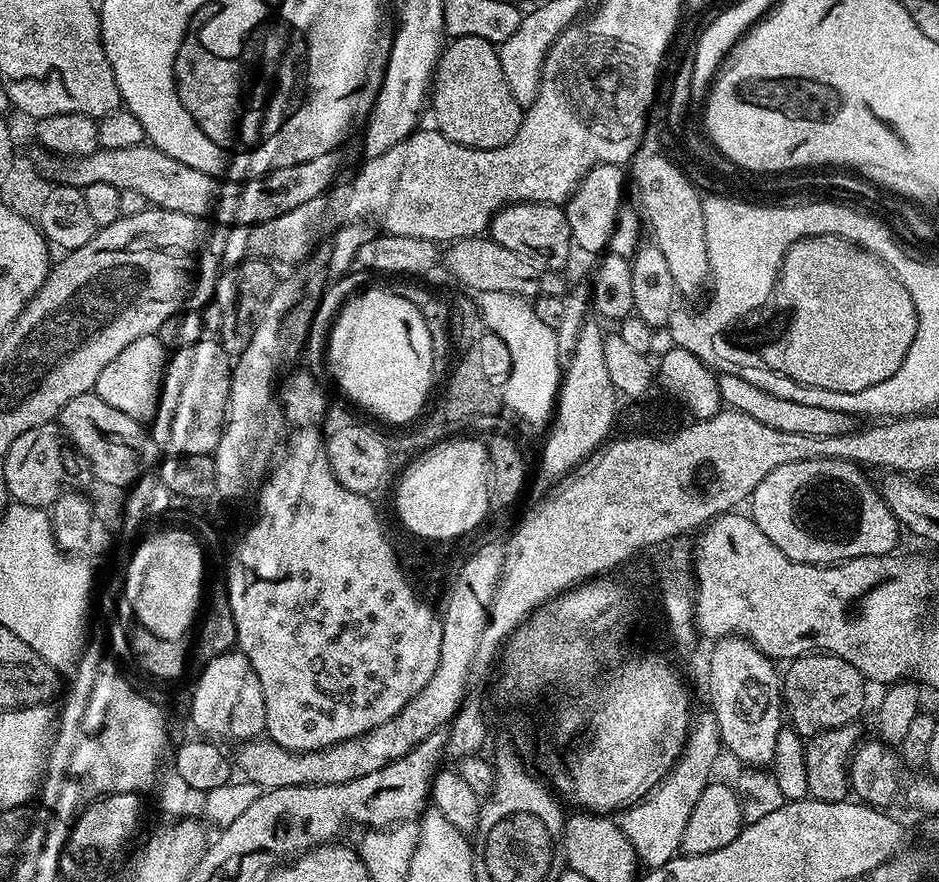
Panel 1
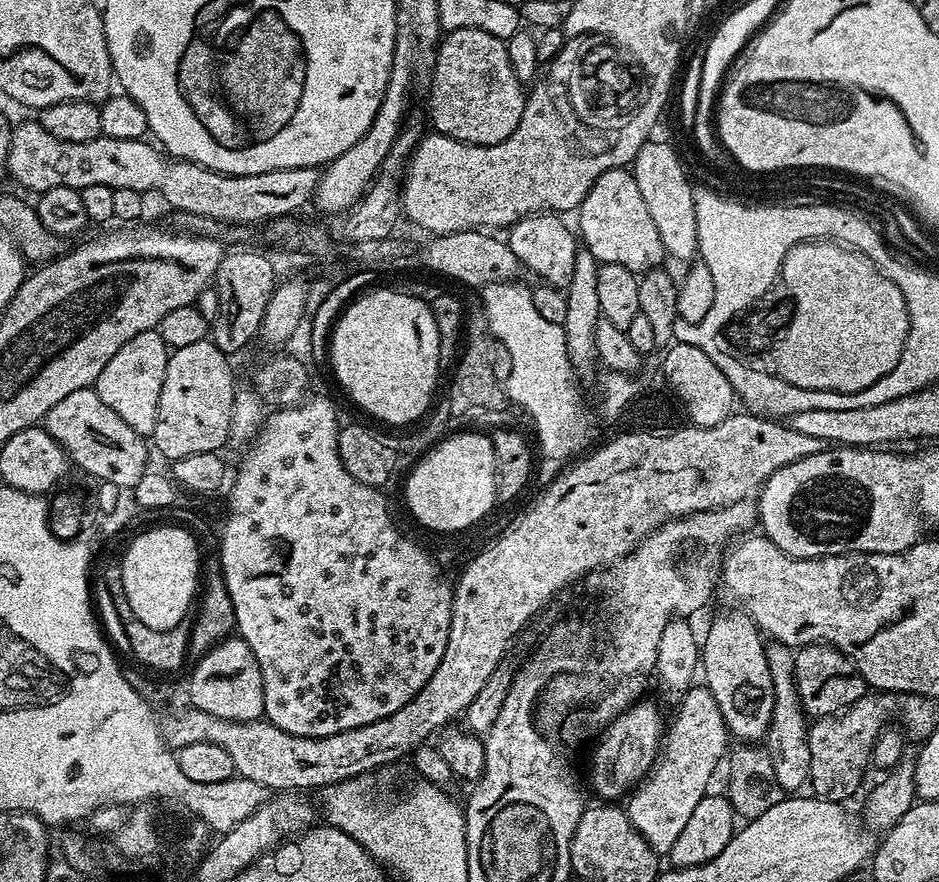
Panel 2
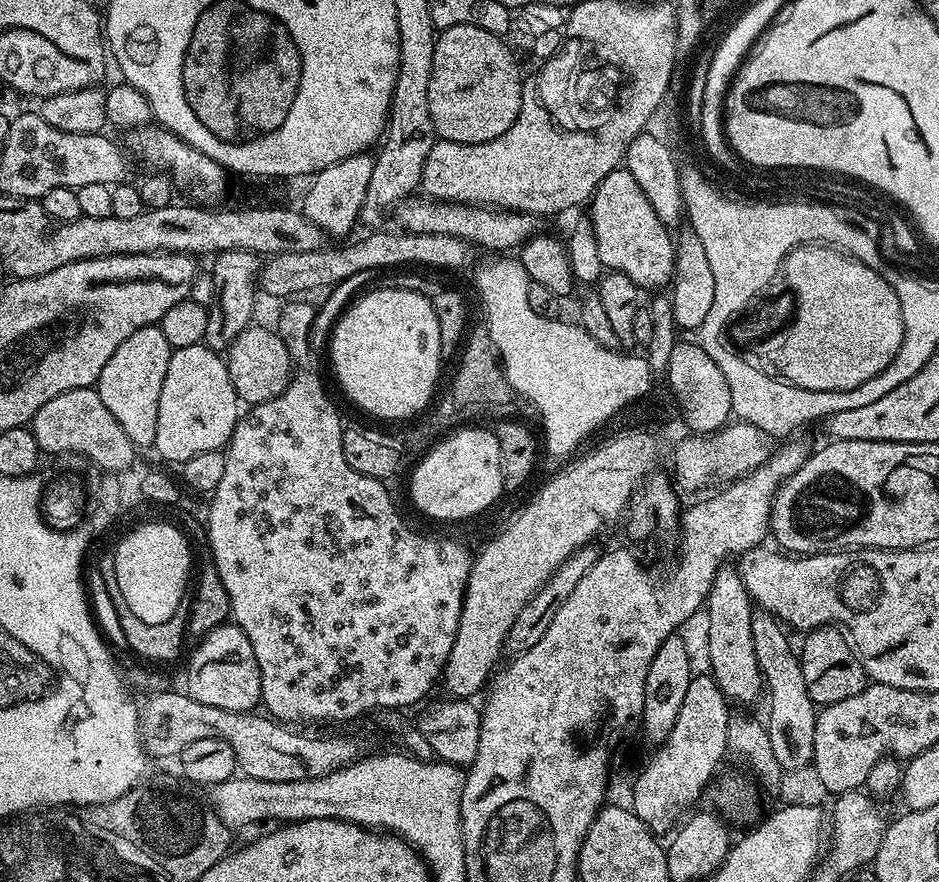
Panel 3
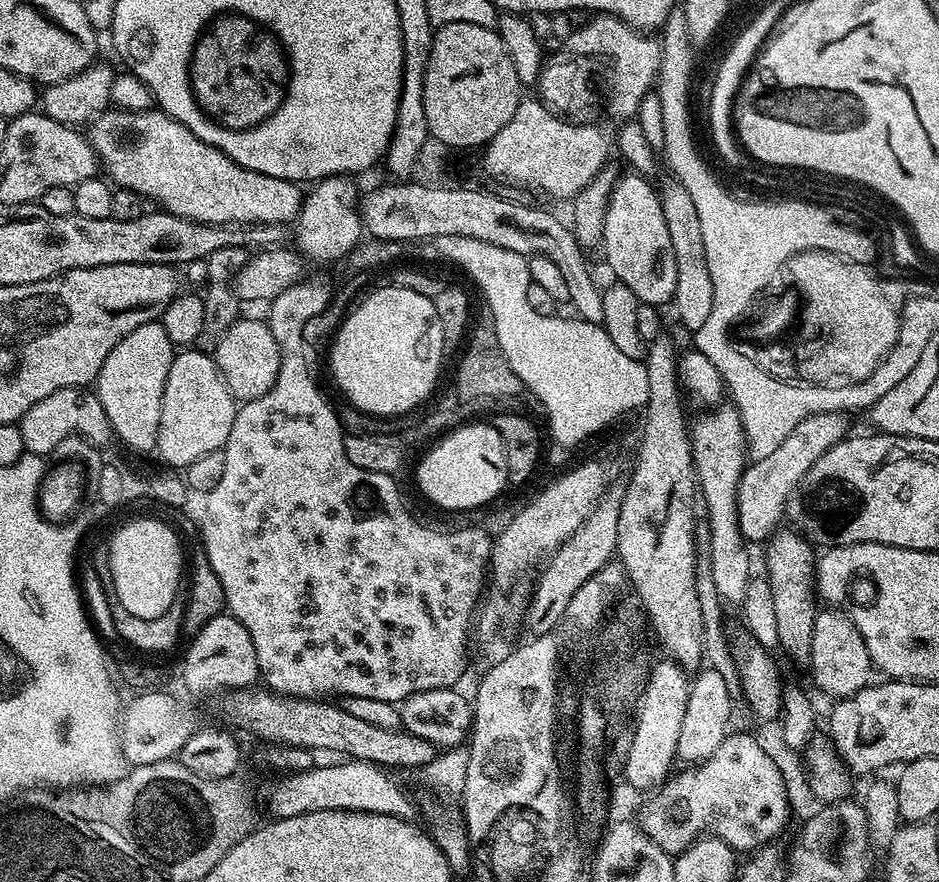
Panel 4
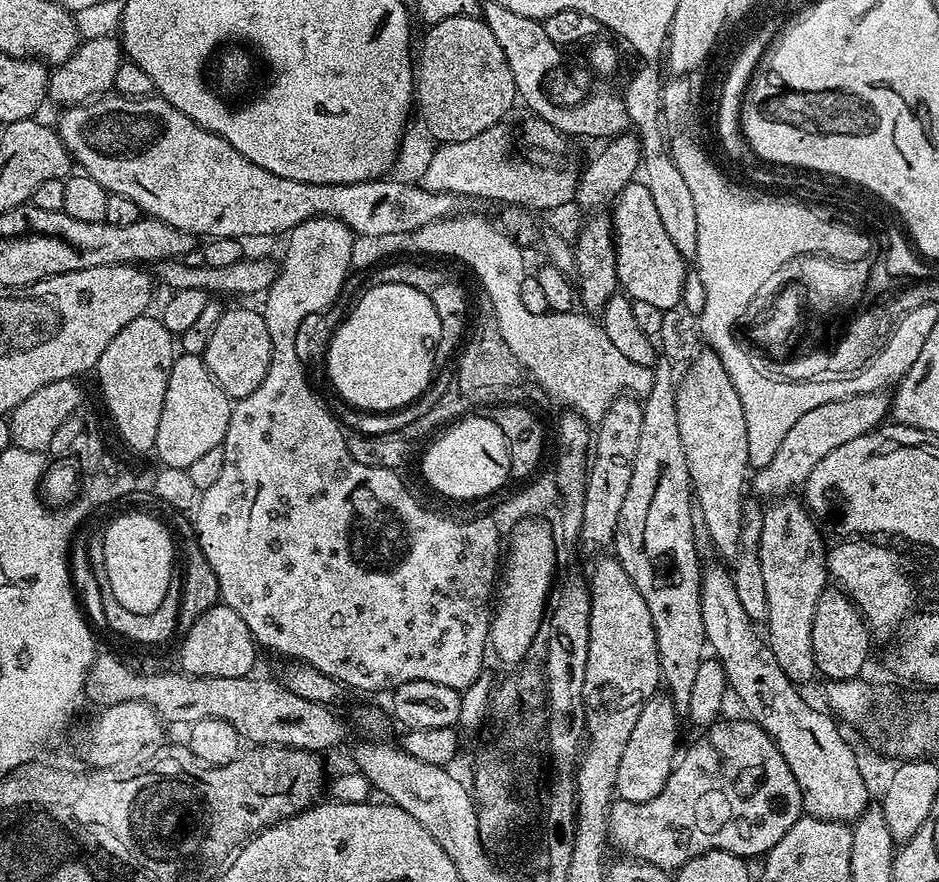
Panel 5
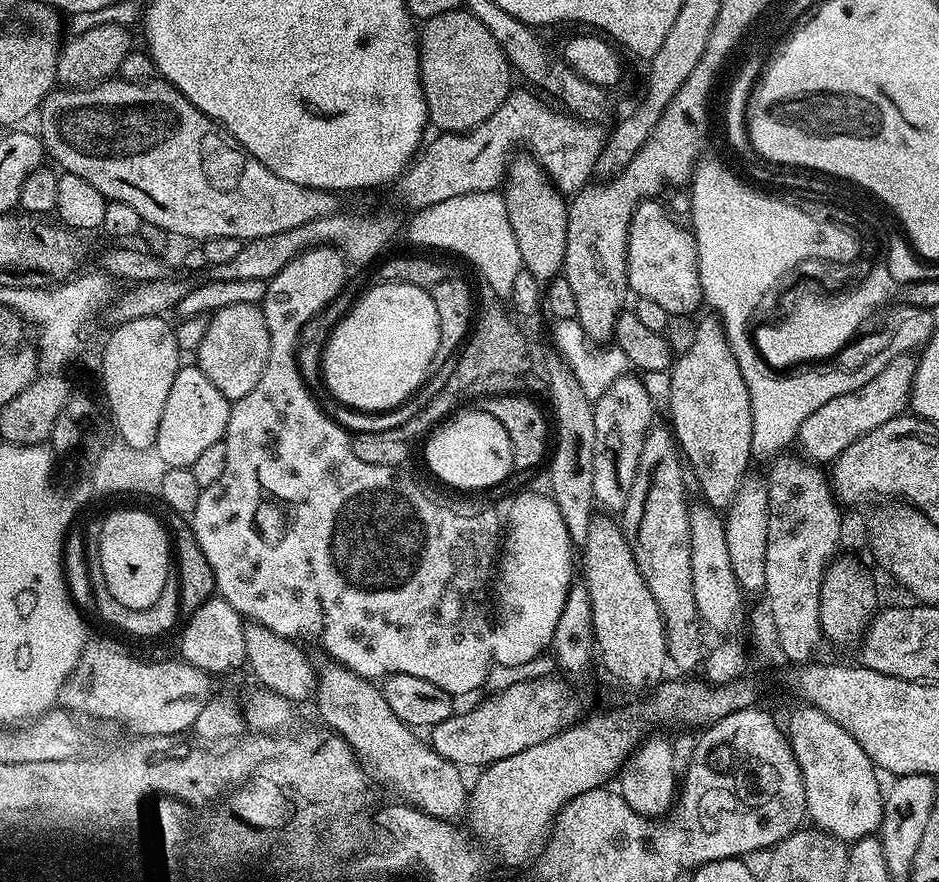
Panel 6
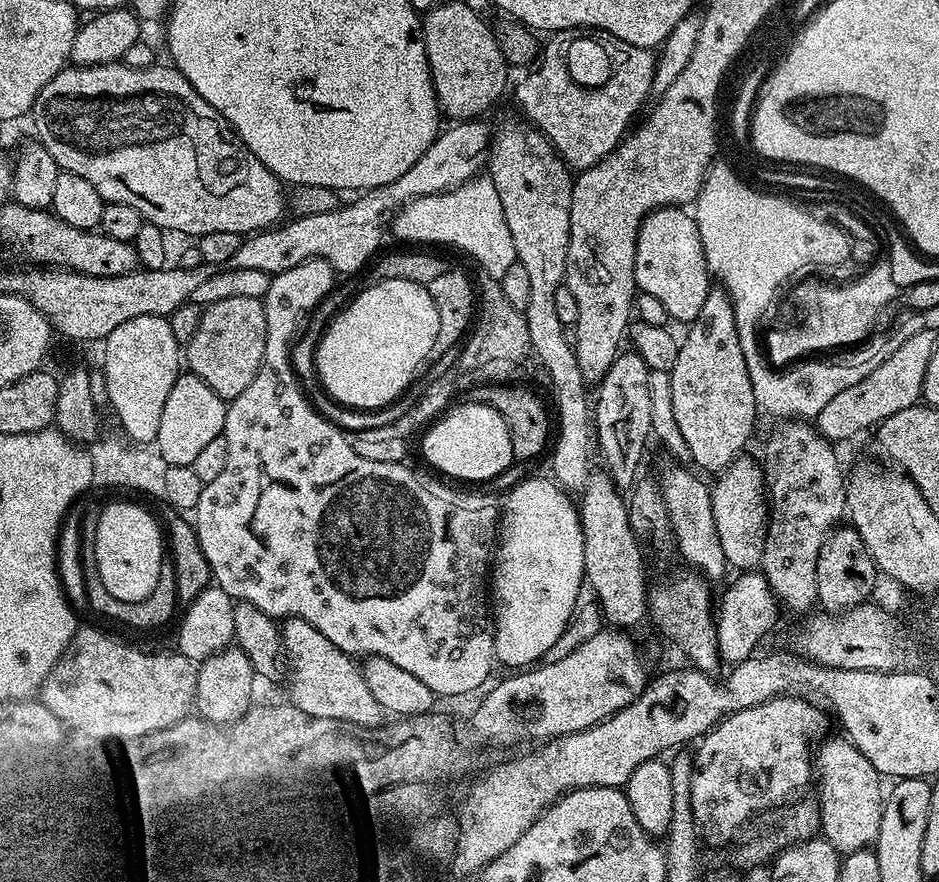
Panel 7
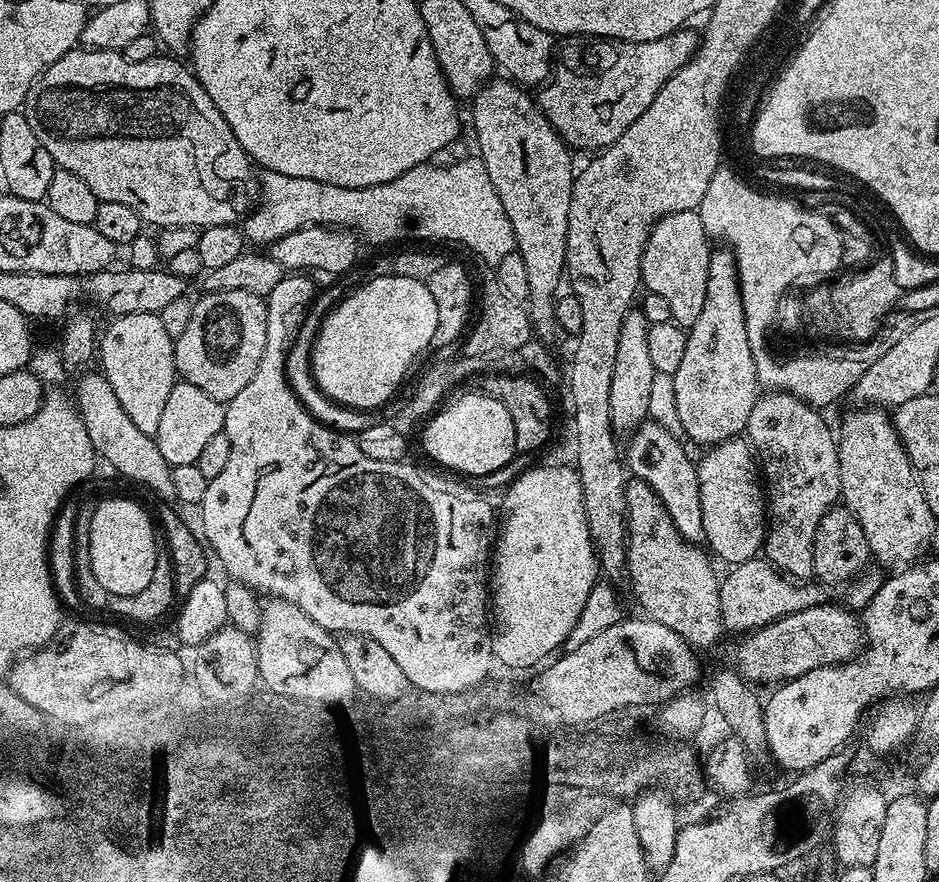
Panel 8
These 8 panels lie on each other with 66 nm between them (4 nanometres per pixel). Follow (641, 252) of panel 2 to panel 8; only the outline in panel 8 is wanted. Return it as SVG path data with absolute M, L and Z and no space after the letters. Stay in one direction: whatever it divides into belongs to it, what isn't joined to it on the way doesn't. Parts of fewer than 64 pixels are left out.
M699 211L675 212L656 221L642 254L640 278L643 287L660 295L669 304L672 320L685 330L698 322L702 305L706 303L706 278L710 278L713 254L708 243L710 237Z

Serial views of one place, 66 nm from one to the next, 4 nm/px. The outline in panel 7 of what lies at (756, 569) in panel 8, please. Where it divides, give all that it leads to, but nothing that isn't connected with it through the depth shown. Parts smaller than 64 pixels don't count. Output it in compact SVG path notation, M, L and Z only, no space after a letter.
M744 570L737 576L740 577L725 590L721 604L719 601L715 617L720 659L728 666L740 664L753 655L757 651L756 643L775 626L776 615L782 612L763 571Z

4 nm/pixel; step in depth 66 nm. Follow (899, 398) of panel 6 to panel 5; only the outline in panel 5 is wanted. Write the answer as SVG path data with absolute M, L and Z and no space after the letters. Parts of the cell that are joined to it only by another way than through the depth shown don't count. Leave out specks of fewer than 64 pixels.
M865 390L857 396L847 396L838 402L826 402L826 406L817 406L815 410L809 410L802 414L794 426L790 426L789 433L782 440L782 446L778 448L778 454L770 460L769 465L762 466L751 477L750 488L760 496L772 496L768 498L783 498L793 491L795 484L804 484L813 479L818 462L826 458L838 446L851 442L862 434L872 432L885 423L890 412L890 396L884 390Z

